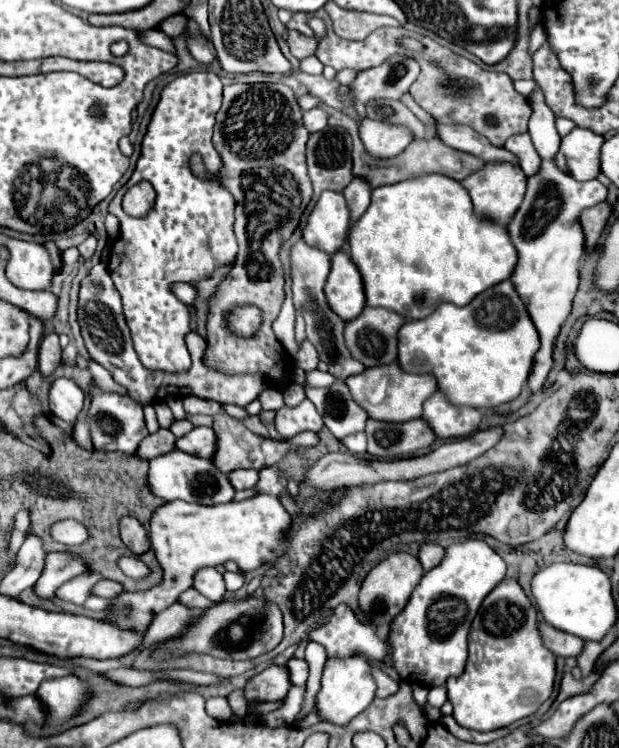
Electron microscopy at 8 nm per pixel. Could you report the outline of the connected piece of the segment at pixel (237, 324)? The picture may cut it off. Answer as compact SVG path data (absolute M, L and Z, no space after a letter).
M249 306L235 310L235 314L231 314L229 326L235 328L239 336L247 336L259 326L259 322L261 322L261 312L255 306Z

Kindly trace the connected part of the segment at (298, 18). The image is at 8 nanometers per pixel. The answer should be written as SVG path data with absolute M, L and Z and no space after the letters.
M295 12L293 18L289 20L287 28L297 30L297 32L301 32L301 34L305 34L305 36L313 36L313 30L307 26L307 20L309 20L309 18L311 18L311 16L305 14L305 12Z

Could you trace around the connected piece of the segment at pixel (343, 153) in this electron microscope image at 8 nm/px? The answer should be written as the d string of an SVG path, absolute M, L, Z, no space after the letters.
M329 126L321 132L311 134L311 138L307 142L307 164L309 164L309 176L313 180L313 190L315 190L313 200L317 200L317 196L323 190L341 192L349 184L349 180L353 180L353 174L351 174L351 136L343 128L329 128Z

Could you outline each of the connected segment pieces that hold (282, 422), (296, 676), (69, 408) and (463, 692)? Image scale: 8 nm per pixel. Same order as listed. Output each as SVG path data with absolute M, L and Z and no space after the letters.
M303 400L297 408L283 406L277 412L275 426L283 438L293 438L295 434L305 432L305 430L319 432L323 428L323 420L319 412L313 408L313 404L309 400Z
M291 658L287 662L287 668L291 672L291 680L295 686L305 686L307 682L307 676L309 676L309 670L307 670L307 664L305 660L297 660L297 658Z
M55 378L49 388L49 408L53 416L67 424L75 424L83 408L83 392L71 378Z
M515 578L501 580L483 600L469 632L469 660L459 678L447 680L449 702L453 704L453 718L469 730L491 732L505 728L525 716L531 716L551 696L555 684L555 654L549 652L539 634L539 614L529 602Z

